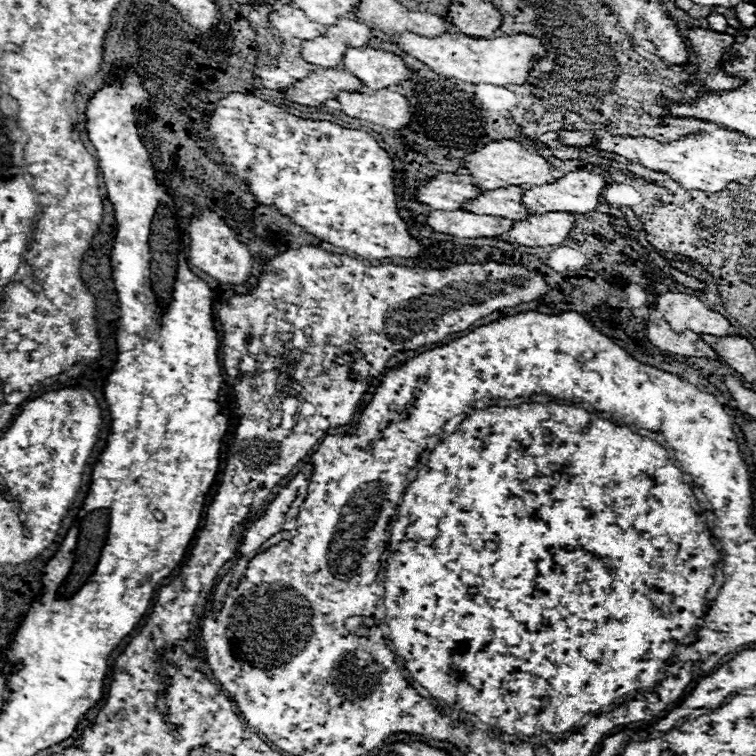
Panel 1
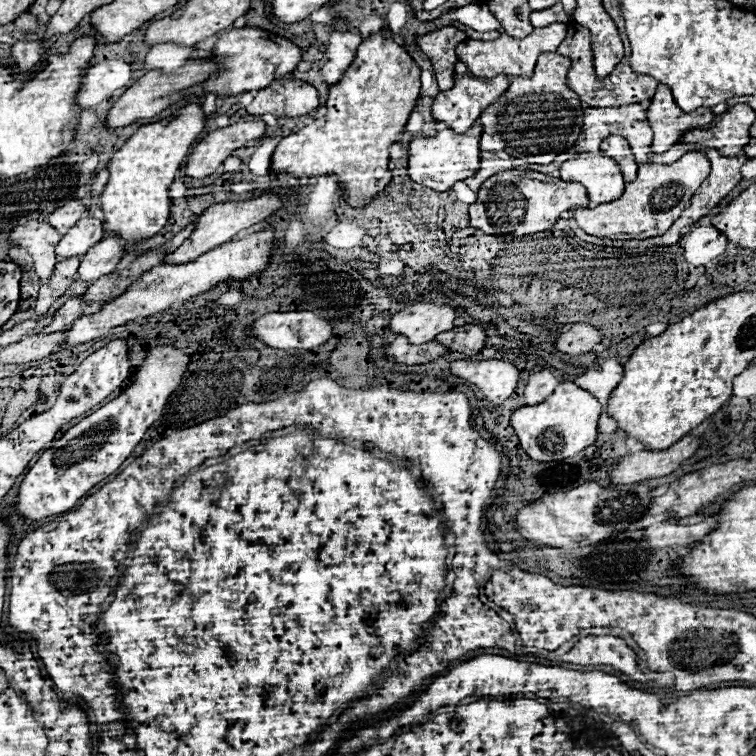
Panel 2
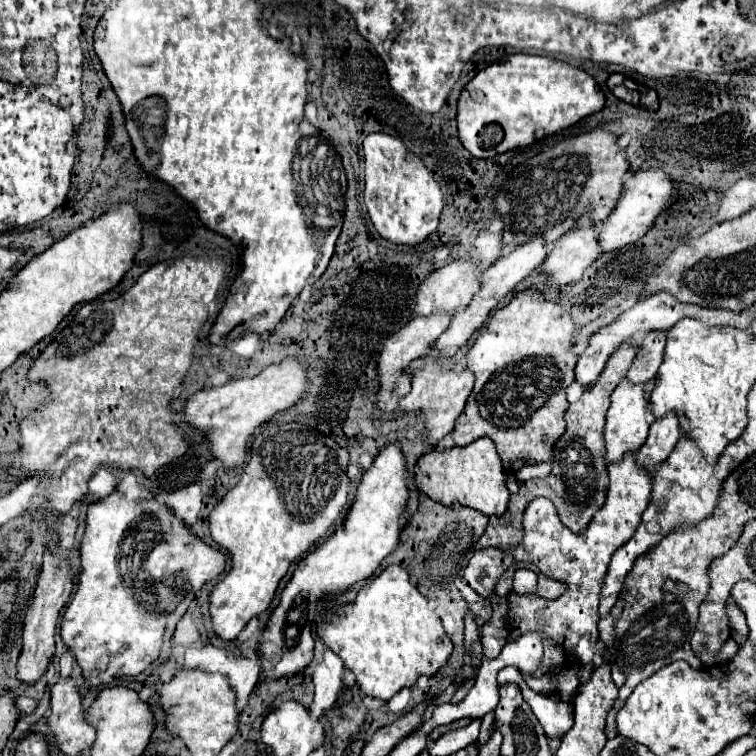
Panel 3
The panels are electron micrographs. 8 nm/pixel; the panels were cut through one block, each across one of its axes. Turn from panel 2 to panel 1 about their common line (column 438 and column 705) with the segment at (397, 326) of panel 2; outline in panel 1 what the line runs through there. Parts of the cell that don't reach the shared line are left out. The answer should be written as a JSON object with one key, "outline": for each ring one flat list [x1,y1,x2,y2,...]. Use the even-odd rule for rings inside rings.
{"outline":[[662,292,654,298,654,308,678,332,692,330,696,334,714,336,728,336,734,332,732,324,722,314,710,310,706,304,690,294]]}

